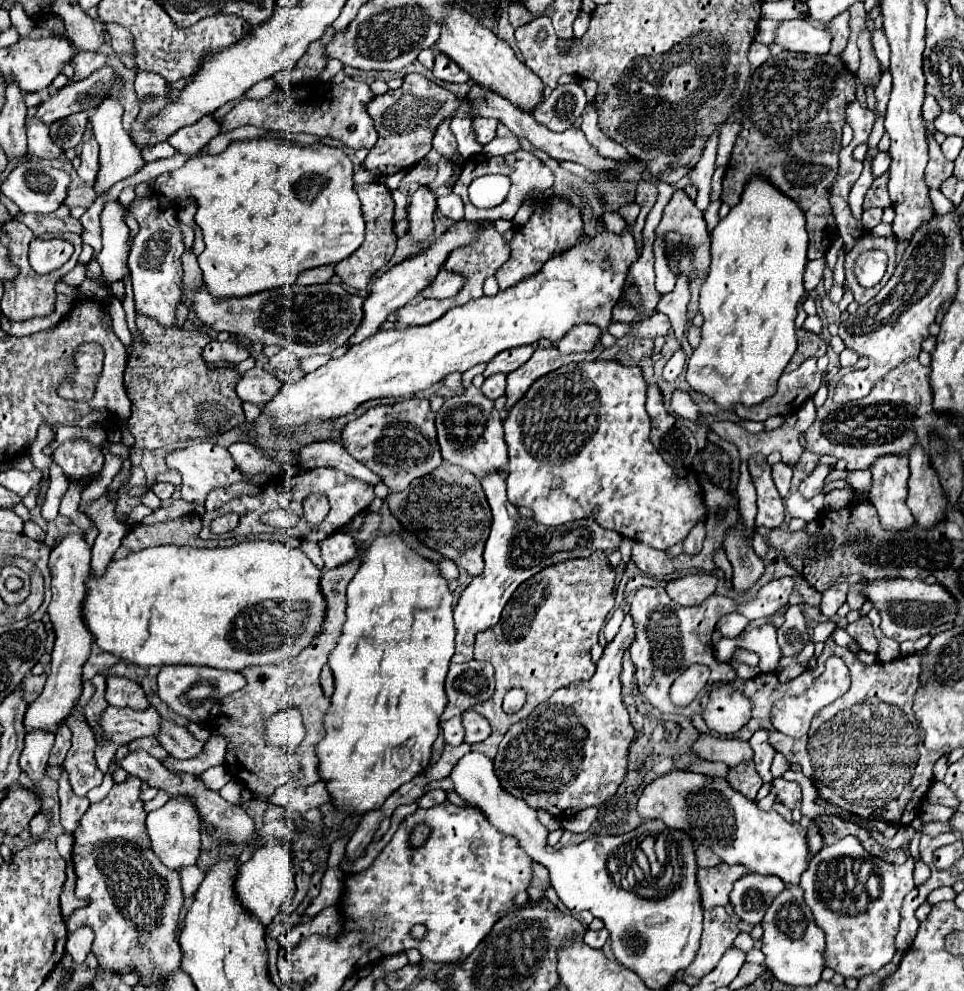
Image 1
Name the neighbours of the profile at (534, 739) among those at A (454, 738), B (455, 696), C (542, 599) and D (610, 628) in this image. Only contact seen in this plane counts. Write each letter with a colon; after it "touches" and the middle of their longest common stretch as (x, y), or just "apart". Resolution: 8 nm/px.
A: apart
B: apart
C: touches (541, 703)
D: touches (619, 629)

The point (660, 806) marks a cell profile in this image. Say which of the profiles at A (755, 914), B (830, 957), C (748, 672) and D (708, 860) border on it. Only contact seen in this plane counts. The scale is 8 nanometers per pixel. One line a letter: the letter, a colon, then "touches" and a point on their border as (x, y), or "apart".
A: touches (768, 875)
B: touches (805, 870)
C: apart
D: touches (711, 851)

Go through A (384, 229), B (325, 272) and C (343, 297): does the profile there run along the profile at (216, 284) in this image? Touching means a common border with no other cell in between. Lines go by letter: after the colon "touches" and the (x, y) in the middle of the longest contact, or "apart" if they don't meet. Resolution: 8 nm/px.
A: touches (363, 221)
B: touches (313, 268)
C: touches (245, 296)

